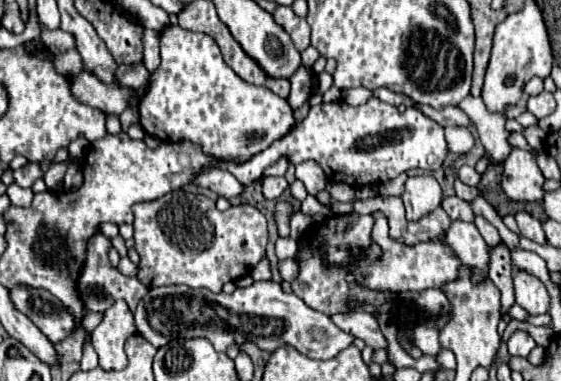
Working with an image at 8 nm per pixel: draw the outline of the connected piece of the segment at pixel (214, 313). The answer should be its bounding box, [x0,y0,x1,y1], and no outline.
[135,281,355,359]

